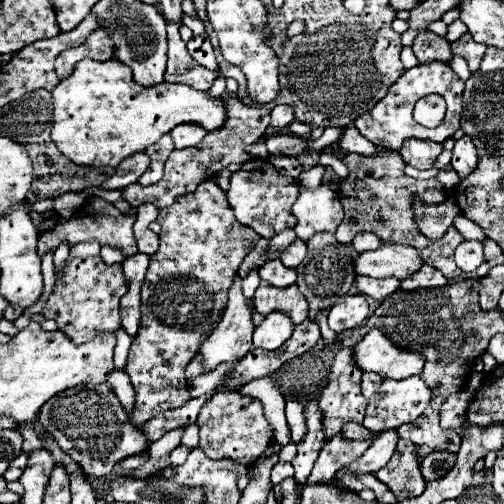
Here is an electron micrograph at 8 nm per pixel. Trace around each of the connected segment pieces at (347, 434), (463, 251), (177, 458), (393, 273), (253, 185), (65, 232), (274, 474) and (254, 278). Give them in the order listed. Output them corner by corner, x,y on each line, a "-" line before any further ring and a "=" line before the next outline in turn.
347,423
347,425
343,425
343,433
339,433
343,439
347,439
347,441
367,441
367,439
371,439
373,437
373,433
371,431
367,431
361,423
=
463,241
455,249
455,263
461,271
473,273
483,263
483,243
481,241
=
179,445
177,449
173,449
171,451
171,455
167,457
167,463
171,465
171,467
177,467
177,465
183,465
185,463
185,459
187,459
187,455
189,455
189,447
185,447
185,445
=
381,245
375,251
359,255
355,261
355,273
375,279
397,277
399,281
407,279
423,267
419,253
409,245
=
249,159
247,163
243,163
241,171
231,175
231,189
227,191
227,201
231,203
231,209
233,209
239,223
255,229
255,233
259,233
261,237
271,239
277,233
281,233
283,229
295,227
295,217
291,215
291,207
293,207
297,195
299,195
299,181
297,179
281,175
267,159
=
91,199
79,211
75,211
75,215
69,221
65,221
65,223
57,221
57,225
51,231
47,231
39,237
39,257
43,257
51,249
57,249
57,245
61,241
69,241
71,245
75,245
75,243
89,241
89,239
97,239
101,245
111,245
111,247
125,251
127,255
133,255
137,251
137,241
133,235
133,223
135,223
133,217
123,215
111,203
107,203
103,199
=
279,461
279,463
273,467
273,471
271,471
271,481
277,485
277,483
281,483
281,481
287,479
287,477
293,477
293,465
=
253,269
251,273
249,273
249,277
243,281
243,295
247,295
249,299
253,297
253,293
255,293
255,289
257,289
257,285
259,285
259,275
257,275
257,269

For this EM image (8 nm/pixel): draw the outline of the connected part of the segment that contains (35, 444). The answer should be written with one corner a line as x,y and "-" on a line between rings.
19,425
17,431
19,431
21,437
23,437
23,451
25,451
25,453
31,453
31,451
43,447
43,443
41,443
41,439
37,437
37,433
35,433
33,427
29,427
29,425

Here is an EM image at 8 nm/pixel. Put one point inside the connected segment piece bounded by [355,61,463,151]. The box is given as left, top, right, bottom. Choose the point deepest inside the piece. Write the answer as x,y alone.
390,122

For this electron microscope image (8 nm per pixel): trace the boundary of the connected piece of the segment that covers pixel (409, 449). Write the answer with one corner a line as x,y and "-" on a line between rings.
403,439
399,441
391,461
375,475
397,495
399,501
409,497
419,497
427,485
423,481
419,461
415,457
415,445

